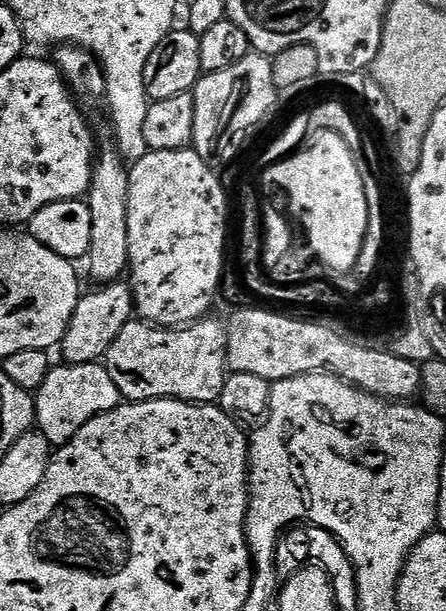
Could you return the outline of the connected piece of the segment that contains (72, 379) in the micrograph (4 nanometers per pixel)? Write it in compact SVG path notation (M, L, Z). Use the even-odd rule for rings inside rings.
M96 362L75 364L74 366L68 364L60 365L54 365L50 369L47 380L43 380L43 384L35 392L35 401L37 403L37 421L35 426L39 433L48 440L50 447L53 448L66 446L75 436L75 432L79 432L79 428L83 428L83 424L95 420L95 416L99 416L103 412L111 412L115 407L122 405L123 402L115 380L111 380L108 369L104 365Z

